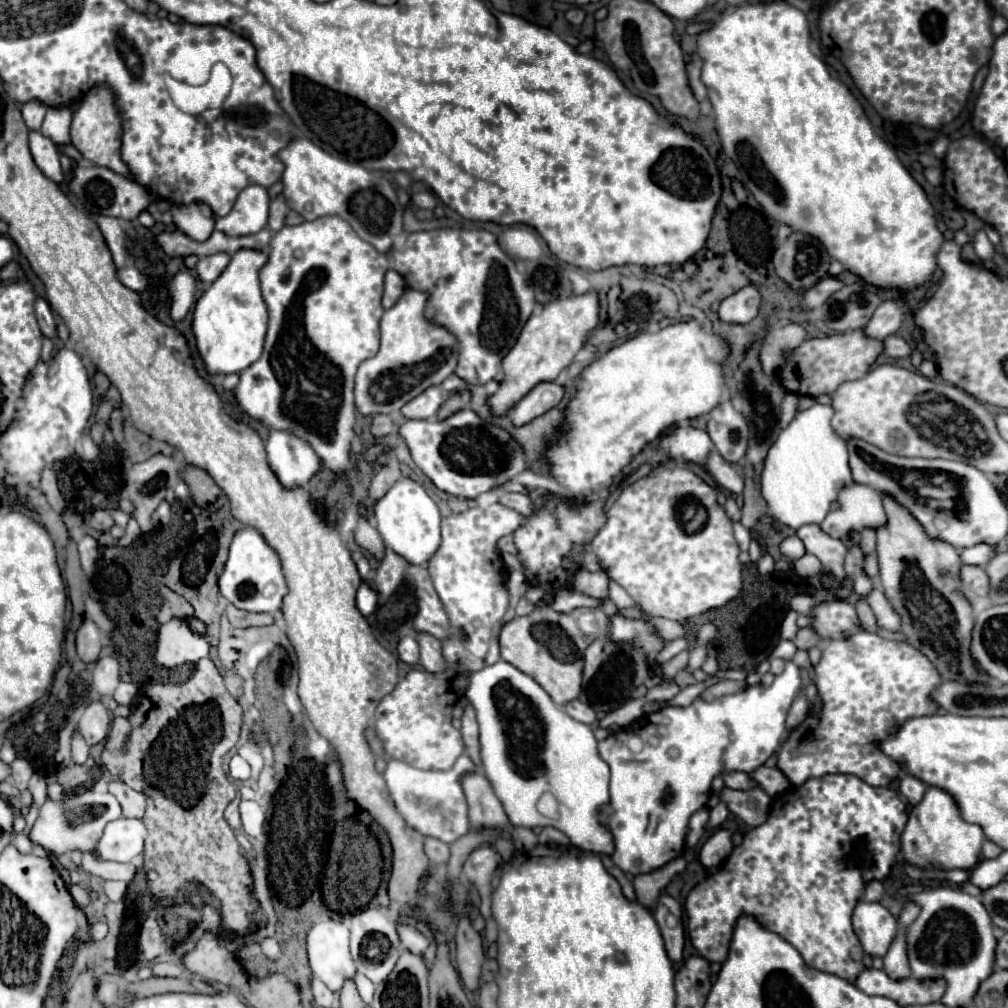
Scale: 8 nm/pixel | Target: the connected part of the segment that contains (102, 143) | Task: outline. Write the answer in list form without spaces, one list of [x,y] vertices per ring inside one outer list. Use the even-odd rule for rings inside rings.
[[[95,86],[83,96],[81,106],[73,112],[71,144],[81,152],[81,156],[85,160],[89,160],[97,166],[105,166],[105,168],[129,178],[129,168],[121,160],[121,118],[115,108],[113,92],[109,88]]]

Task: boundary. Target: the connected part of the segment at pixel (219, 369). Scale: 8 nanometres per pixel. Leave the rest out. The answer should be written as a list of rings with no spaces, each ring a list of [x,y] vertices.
[[[235,252],[225,272],[197,300],[191,326],[199,356],[209,374],[239,374],[261,356],[269,318],[259,288],[259,270],[265,262],[265,252]]]

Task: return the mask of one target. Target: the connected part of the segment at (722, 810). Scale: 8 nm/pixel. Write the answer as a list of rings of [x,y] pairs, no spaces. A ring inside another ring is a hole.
[[[719,802],[715,808],[711,808],[711,816],[709,816],[709,822],[707,822],[707,826],[709,826],[709,828],[719,828],[719,826],[725,822],[727,814],[729,814],[727,806],[725,806],[723,802]]]

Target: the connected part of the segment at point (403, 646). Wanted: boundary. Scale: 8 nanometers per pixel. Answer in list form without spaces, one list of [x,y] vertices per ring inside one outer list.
[[[411,636],[401,638],[401,642],[397,646],[397,652],[399,652],[399,658],[407,664],[417,664],[419,662],[419,644]]]

